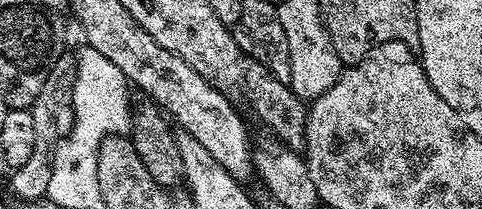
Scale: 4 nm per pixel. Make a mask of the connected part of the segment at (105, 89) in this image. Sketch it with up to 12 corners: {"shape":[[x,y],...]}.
{"shape":[[102,52],[74,62],[72,130],[52,170],[98,170],[129,129],[124,74]]}

